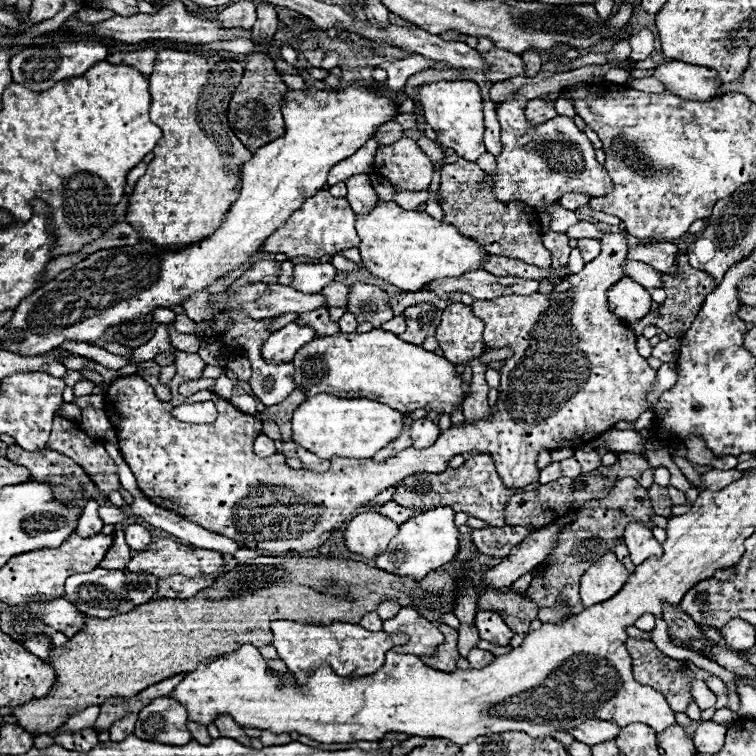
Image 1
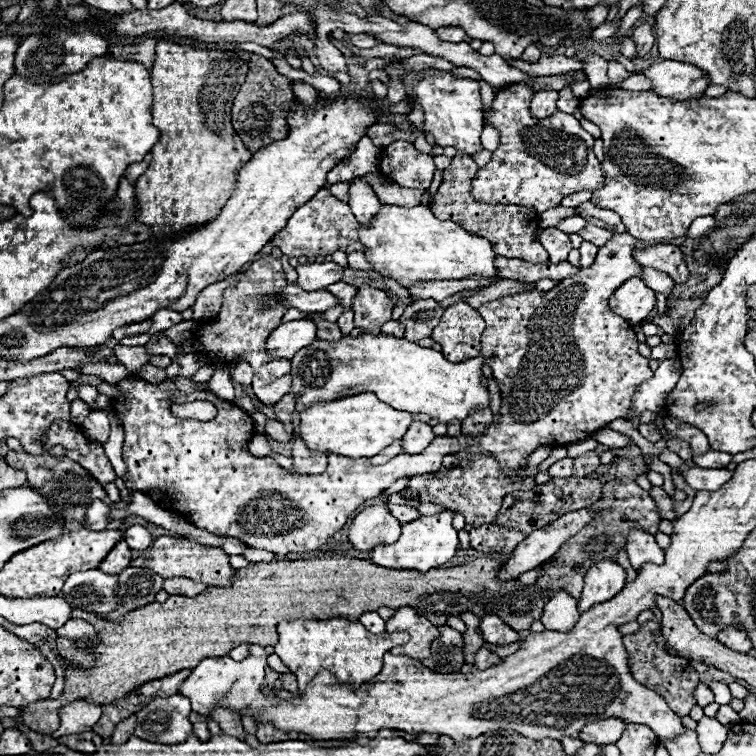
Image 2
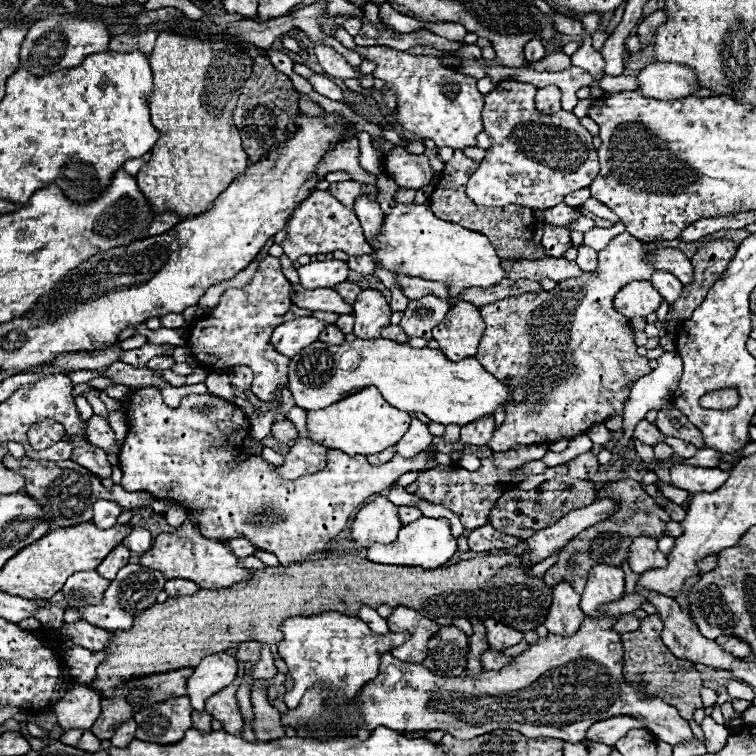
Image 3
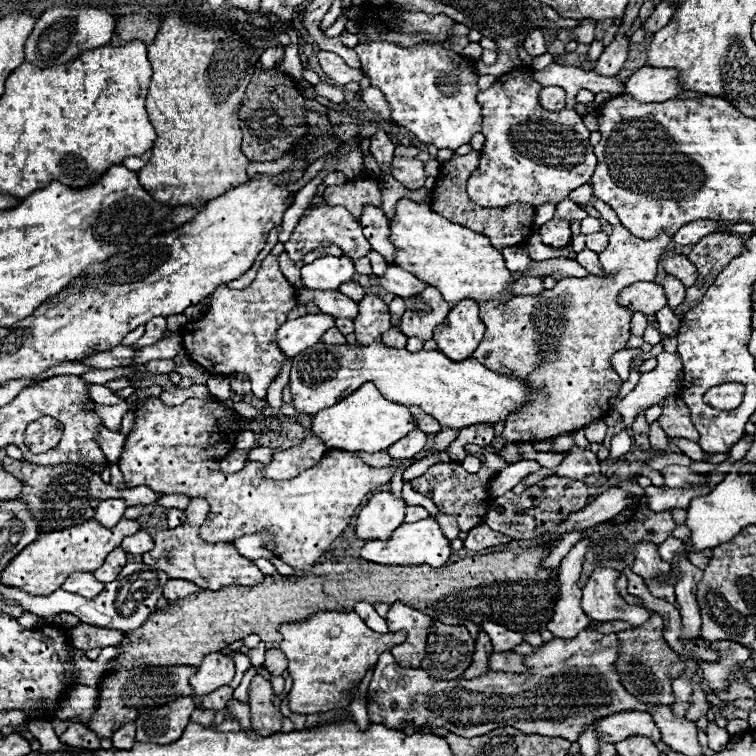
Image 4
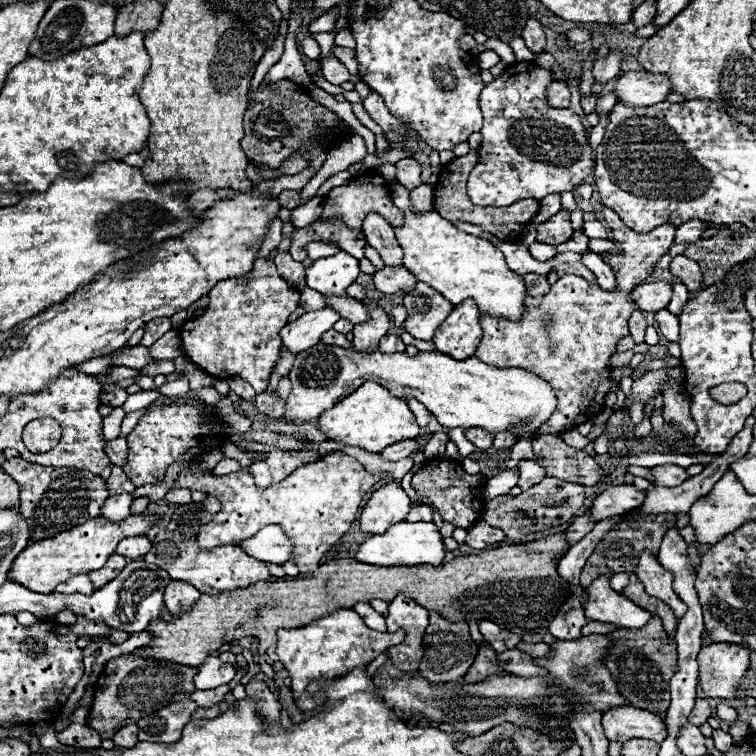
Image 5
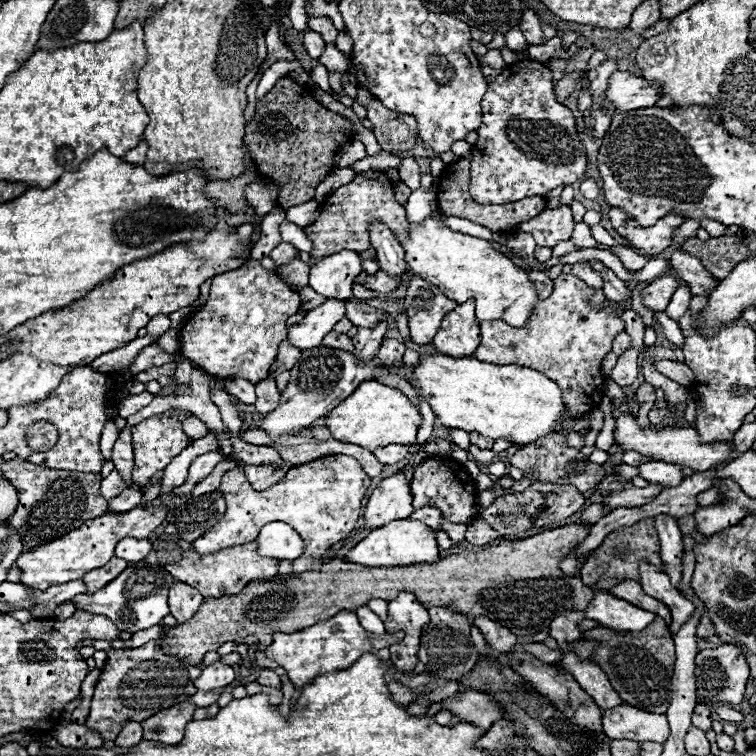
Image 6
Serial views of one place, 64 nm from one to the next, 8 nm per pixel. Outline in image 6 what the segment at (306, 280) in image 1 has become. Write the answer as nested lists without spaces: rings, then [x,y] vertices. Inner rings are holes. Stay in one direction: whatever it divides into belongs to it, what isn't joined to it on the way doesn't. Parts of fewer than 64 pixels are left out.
[[[342,250],[322,258],[310,270],[310,288],[326,298],[352,298],[354,278],[362,272],[362,258],[358,252]]]

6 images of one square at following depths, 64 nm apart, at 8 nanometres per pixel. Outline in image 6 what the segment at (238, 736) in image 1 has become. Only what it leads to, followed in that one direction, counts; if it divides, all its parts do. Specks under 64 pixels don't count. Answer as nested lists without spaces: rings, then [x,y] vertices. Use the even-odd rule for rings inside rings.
[[[198,690],[194,696],[190,696],[188,698],[188,702],[192,702],[194,706],[210,706],[210,704],[214,704],[216,700],[218,700],[218,696],[220,696],[220,690],[216,692],[216,690],[212,690],[212,692],[202,692],[202,690]]]

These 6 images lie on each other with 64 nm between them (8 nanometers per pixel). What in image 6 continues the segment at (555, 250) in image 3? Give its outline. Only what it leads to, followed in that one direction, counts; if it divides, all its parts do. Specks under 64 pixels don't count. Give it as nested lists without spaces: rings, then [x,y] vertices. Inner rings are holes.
[[[558,206],[558,208],[548,208],[540,216],[520,222],[516,226],[516,234],[528,232],[536,238],[538,246],[554,248],[562,240],[570,240],[570,234],[574,230],[574,220],[572,220],[572,210],[570,206]]]

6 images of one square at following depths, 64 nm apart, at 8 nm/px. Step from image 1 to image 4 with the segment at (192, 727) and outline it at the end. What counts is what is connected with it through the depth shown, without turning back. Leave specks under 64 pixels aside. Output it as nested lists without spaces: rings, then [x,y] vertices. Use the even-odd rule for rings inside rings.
[[[196,708],[194,712],[192,712],[192,722],[196,722],[196,724],[202,724],[202,726],[208,726],[208,724],[212,724],[212,720],[214,720],[214,710],[206,710],[206,708]]]

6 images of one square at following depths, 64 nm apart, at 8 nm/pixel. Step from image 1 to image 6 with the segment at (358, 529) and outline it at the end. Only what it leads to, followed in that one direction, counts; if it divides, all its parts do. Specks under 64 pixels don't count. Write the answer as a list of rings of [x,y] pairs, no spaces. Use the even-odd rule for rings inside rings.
[[[396,472],[374,488],[368,498],[364,520],[370,528],[380,528],[392,518],[408,518],[412,514],[412,492],[410,482],[402,472]]]

